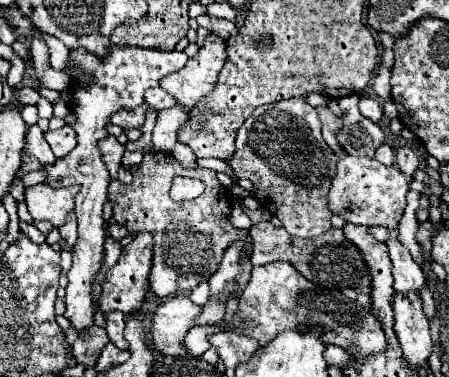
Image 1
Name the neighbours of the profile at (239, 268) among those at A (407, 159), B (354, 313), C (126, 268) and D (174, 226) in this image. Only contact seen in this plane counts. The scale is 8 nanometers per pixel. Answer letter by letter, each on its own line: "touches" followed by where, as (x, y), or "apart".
A: apart
B: touches (247, 281)
C: apart
D: touches (223, 255)

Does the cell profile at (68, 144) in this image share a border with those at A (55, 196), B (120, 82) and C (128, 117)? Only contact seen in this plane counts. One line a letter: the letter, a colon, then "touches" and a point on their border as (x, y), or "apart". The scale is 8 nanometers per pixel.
A: apart
B: touches (75, 145)
C: apart

